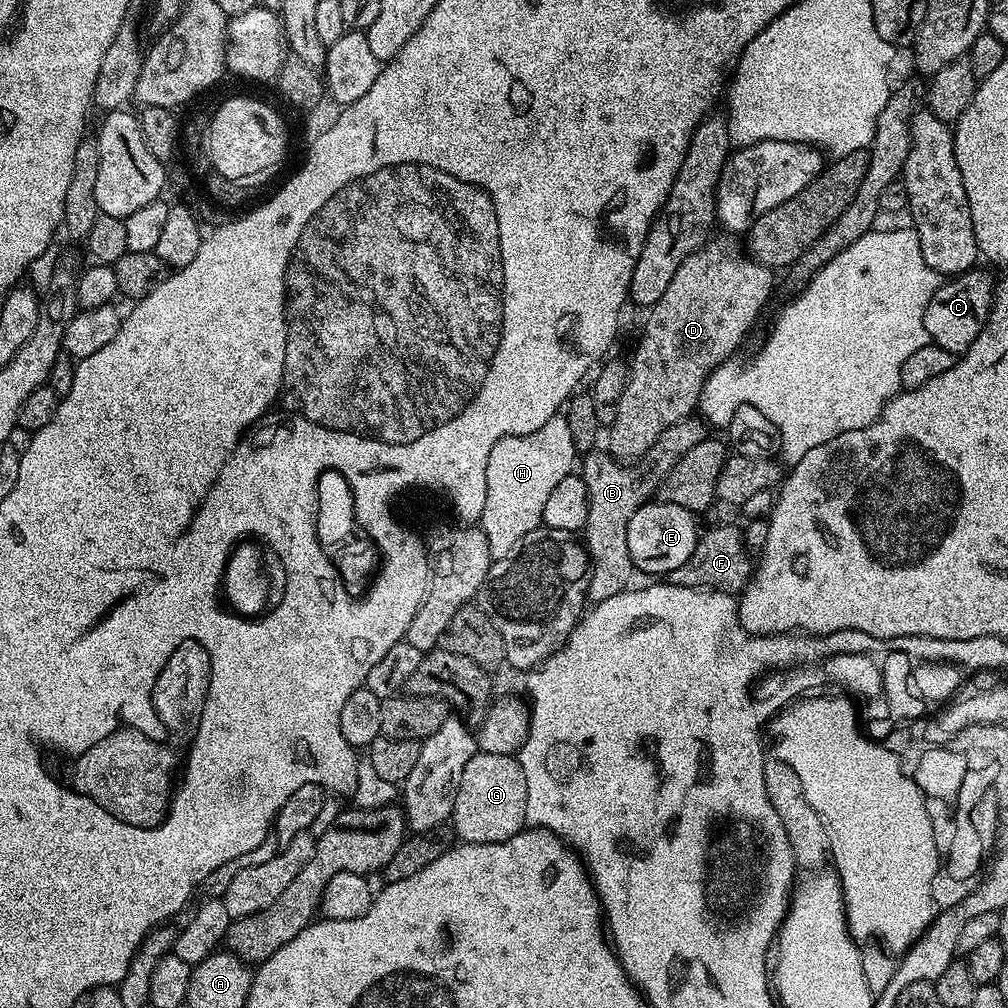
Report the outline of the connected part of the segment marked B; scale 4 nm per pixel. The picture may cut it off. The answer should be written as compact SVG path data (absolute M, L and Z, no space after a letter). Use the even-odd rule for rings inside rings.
M703 419L680 420L665 430L650 451L635 462L617 462L607 451L583 453L582 475L588 490L588 513L582 529L582 543L588 550L590 561L589 601L614 598L614 594L625 591L633 583L634 565L630 558L630 548L626 546L626 530L630 526L630 518L634 518L636 511L657 495L660 483L670 474L670 470L674 470L676 463L687 452L694 450L698 442L706 439L704 428L706 424Z

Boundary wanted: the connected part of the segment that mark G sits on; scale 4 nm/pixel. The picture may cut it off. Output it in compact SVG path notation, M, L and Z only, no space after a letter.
M477 751L466 764L453 796L455 802L450 826L461 843L493 844L508 841L527 825L526 774L515 755Z

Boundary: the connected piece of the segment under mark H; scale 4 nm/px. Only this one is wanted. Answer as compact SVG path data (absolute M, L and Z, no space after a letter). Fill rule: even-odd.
M557 414L529 436L507 436L494 442L494 450L490 450L490 458L486 466L486 506L482 506L482 514L478 526L486 534L486 542L490 542L490 554L493 560L505 560L513 555L528 539L530 533L543 525L542 510L546 507L546 498L550 498L554 486L562 482L562 478L573 475L572 463L578 460L578 453L570 436L570 426L564 414Z

